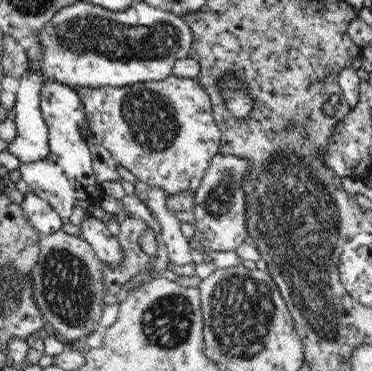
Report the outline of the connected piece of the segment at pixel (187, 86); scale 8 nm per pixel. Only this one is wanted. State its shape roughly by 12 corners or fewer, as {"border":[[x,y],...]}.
{"border":[[195,78],[73,86],[89,131],[165,196],[220,150]]}

